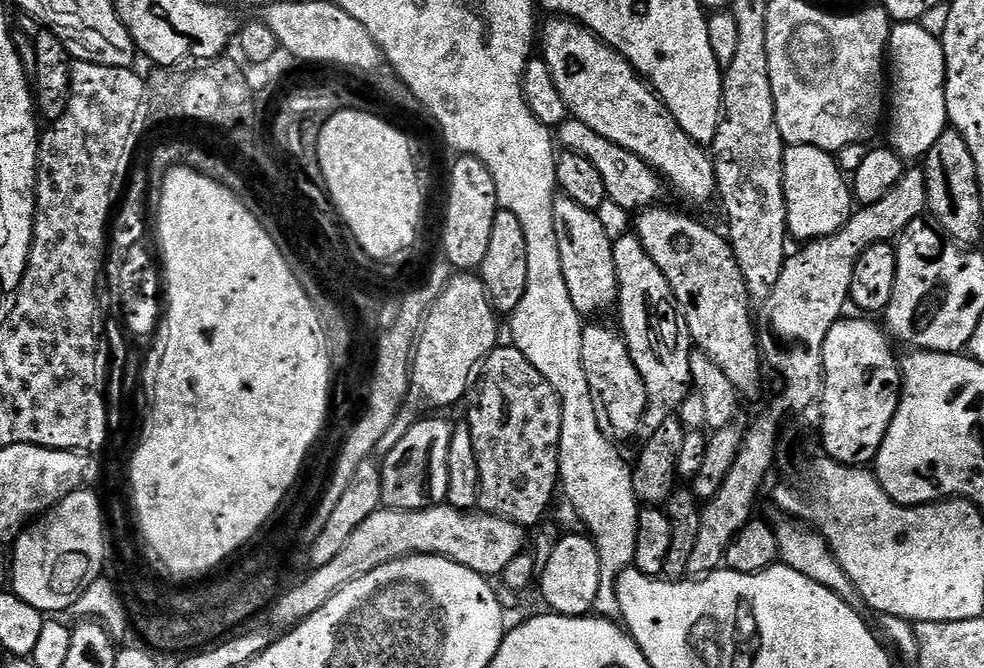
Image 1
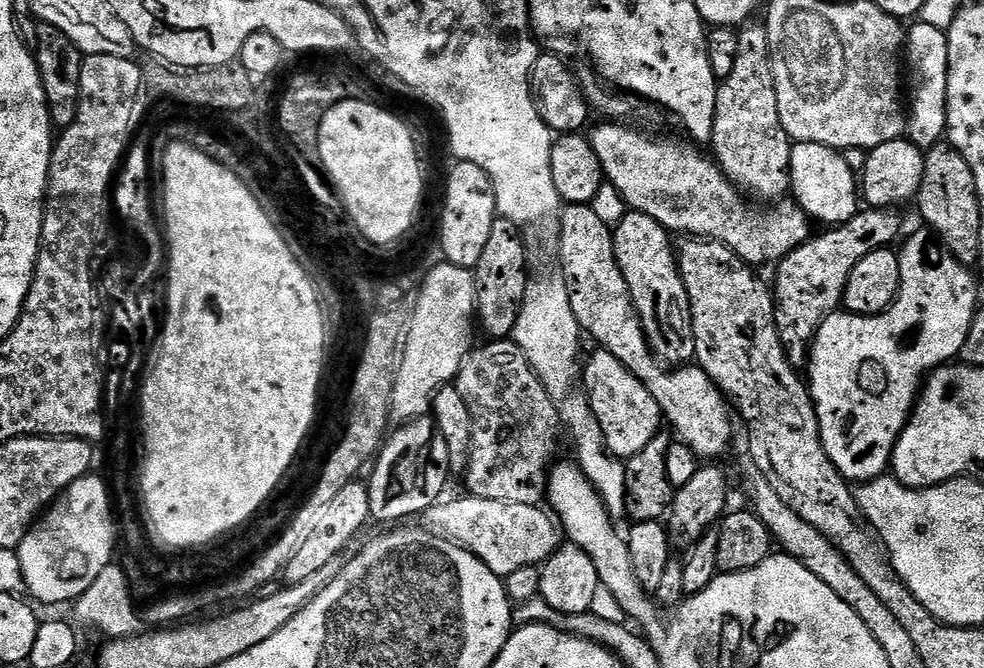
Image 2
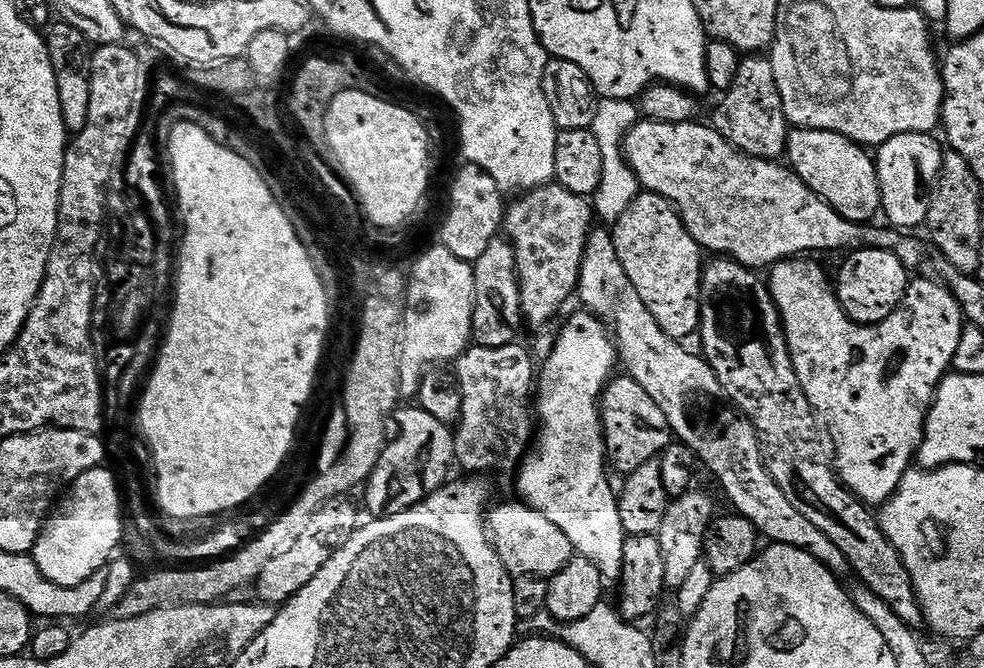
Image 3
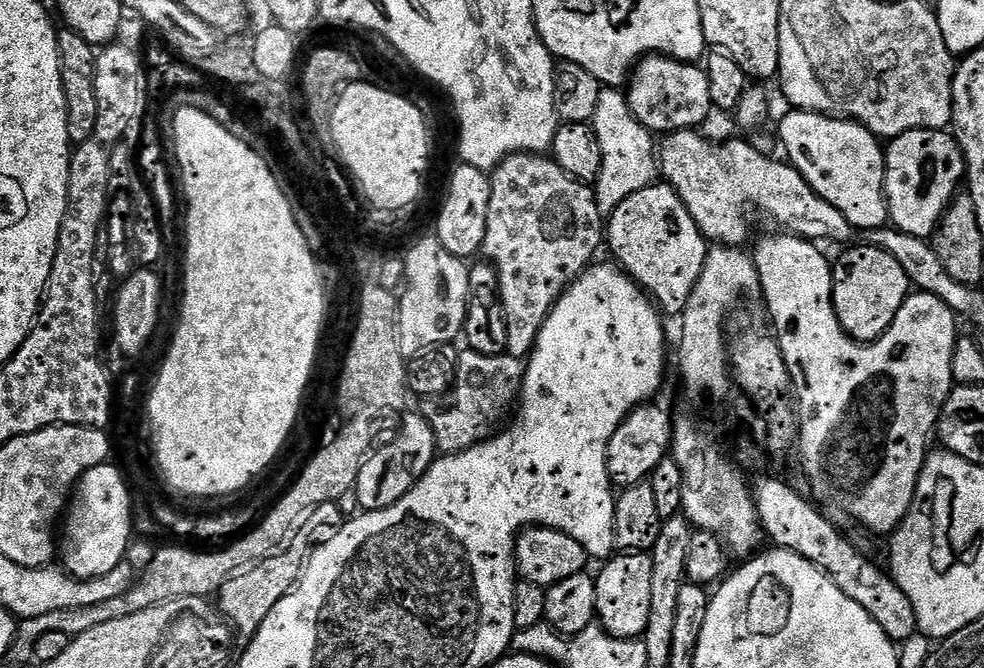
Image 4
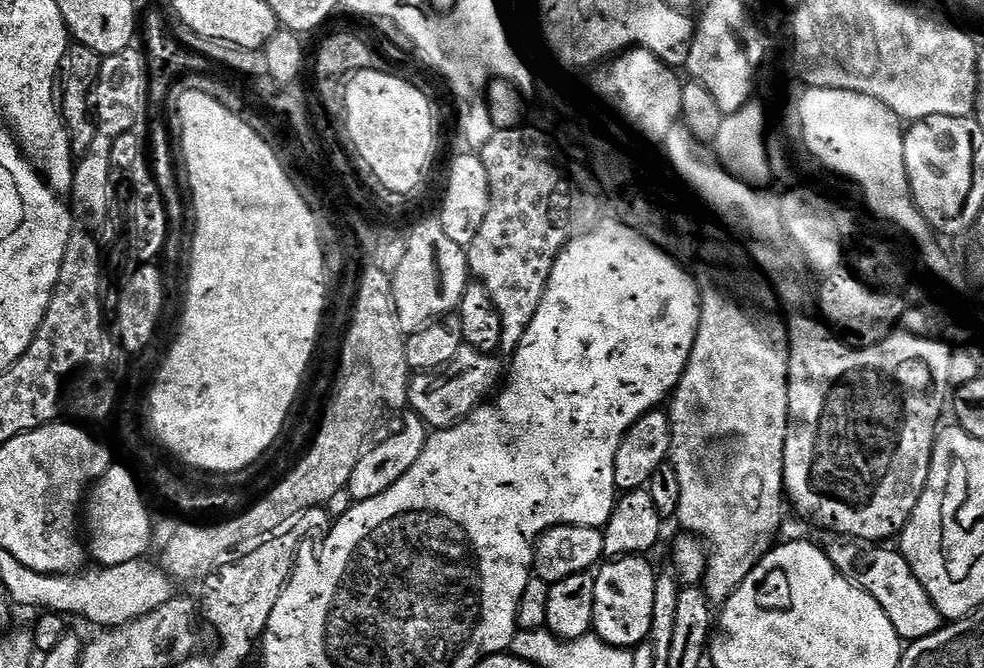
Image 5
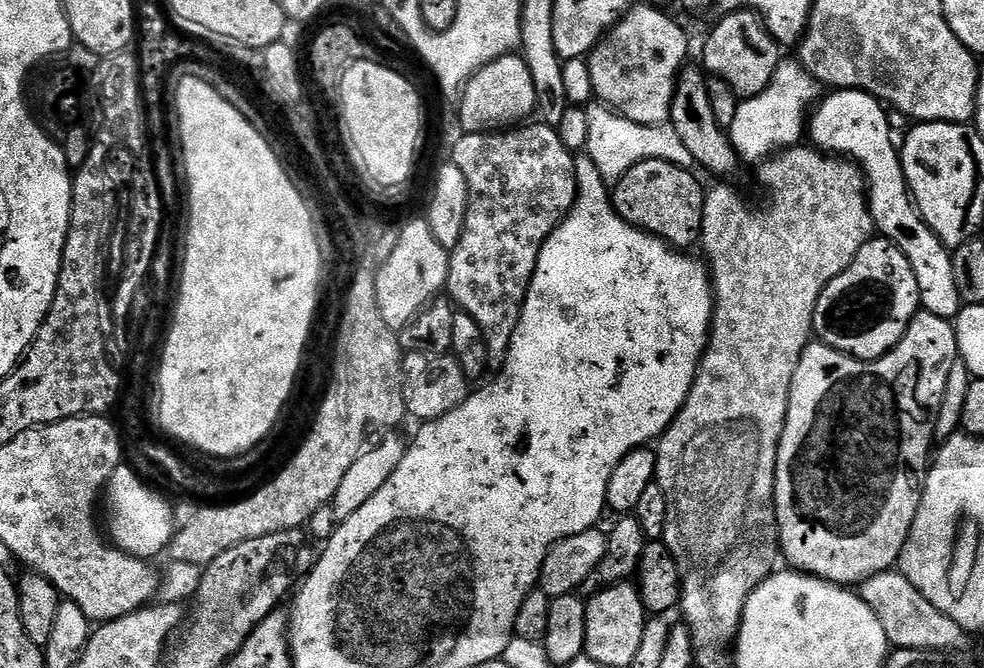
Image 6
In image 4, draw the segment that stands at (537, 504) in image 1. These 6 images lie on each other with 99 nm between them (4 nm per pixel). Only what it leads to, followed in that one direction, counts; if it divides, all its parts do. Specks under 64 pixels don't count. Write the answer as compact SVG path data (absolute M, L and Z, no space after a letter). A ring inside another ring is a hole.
M471 350L461 351L460 361L456 367L456 381L452 384L452 391L442 397L429 396L423 401L422 415L428 421L428 425L432 427L432 432L436 436L437 449L444 454L464 452L476 444L481 444L482 441L493 435L505 423L504 415L508 411L509 415L517 403L520 387L524 384L525 367L525 361L519 356L509 356L507 354L487 356Z

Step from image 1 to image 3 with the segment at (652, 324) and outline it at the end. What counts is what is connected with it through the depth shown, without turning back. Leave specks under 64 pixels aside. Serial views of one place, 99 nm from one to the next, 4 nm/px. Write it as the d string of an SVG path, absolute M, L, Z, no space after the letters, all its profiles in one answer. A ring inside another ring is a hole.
M666 198L656 200L656 204L636 204L636 208L627 208L610 231L618 262L646 302L646 310L654 314L654 322L671 340L684 342L687 336L695 337L700 326L700 278L705 261L700 260L701 246L686 230L679 212L672 216L675 210ZM632 212L640 212L640 216L632 216Z

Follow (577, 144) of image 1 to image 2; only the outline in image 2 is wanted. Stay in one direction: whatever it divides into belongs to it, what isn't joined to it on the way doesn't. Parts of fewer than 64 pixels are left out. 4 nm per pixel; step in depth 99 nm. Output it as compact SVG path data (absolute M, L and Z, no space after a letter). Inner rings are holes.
M624 122L600 123L604 124L591 129L590 139L594 146L594 154L598 154L602 162L605 181L620 191L625 205L631 211L650 214L650 218L658 221L669 233L685 232L683 235L688 238L716 240L734 254L738 254L738 258L742 258L750 266L779 262L798 246L805 244L813 235L810 217L791 199L784 198L773 203L769 212L763 212L760 209L763 207L760 206L752 209L753 205L746 199L745 193L724 175L715 159L707 155L704 157L700 153L703 151L695 143L679 144L676 140L655 140L636 128L627 128L629 125Z

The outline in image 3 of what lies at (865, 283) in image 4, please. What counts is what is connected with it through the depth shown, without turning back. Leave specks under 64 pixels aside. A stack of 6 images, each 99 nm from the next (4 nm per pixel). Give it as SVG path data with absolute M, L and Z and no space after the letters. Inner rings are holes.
M861 246L844 258L840 273L834 276L834 291L837 300L844 307L844 312L855 324L865 326L880 324L886 318L890 318L892 311L903 304L904 296L908 293L908 269L902 266L902 262L898 262L893 252L881 248Z

